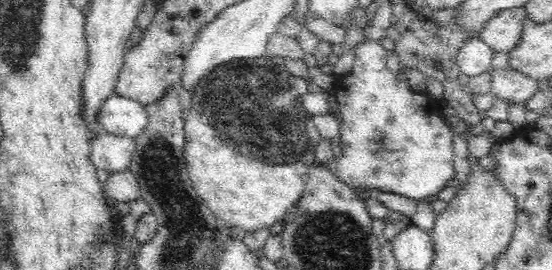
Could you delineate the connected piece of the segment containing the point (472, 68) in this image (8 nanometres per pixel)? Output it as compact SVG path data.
M481 38L467 39L456 54L456 61L463 74L473 76L490 70L494 50Z

